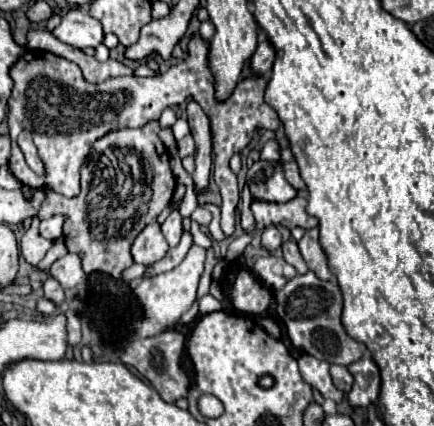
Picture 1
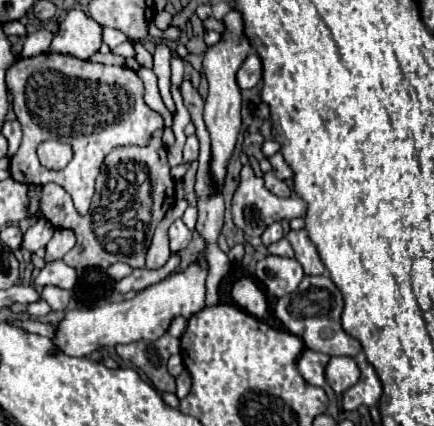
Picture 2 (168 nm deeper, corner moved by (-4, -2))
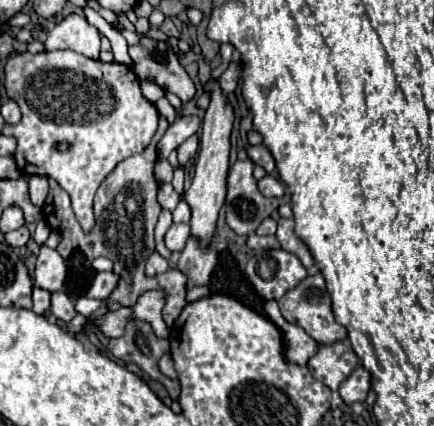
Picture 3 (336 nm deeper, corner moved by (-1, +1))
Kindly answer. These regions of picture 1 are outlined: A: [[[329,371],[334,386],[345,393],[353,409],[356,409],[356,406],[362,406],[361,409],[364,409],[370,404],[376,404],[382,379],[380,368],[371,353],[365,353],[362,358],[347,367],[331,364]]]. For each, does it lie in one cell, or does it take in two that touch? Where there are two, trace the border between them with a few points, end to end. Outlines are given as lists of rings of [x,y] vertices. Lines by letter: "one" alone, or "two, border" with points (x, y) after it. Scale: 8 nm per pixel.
A: two, border (347, 366), (347, 370), (353, 378), (347, 395)

